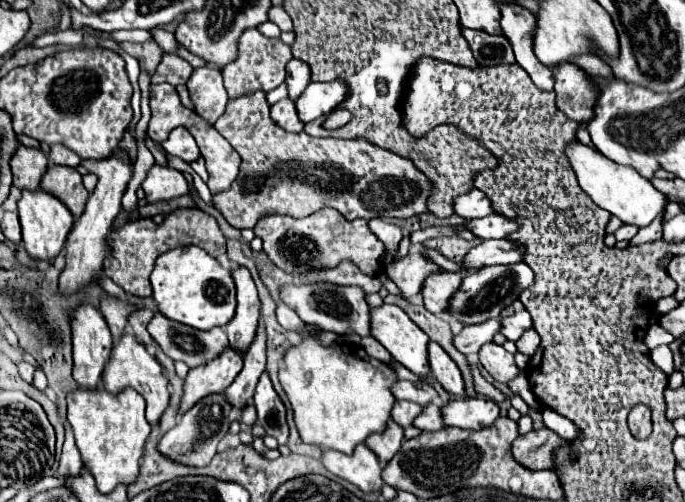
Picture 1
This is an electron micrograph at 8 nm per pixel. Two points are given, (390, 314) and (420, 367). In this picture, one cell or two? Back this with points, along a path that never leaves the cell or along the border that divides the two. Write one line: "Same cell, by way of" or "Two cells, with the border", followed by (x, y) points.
Same cell, by way of (402, 341)

